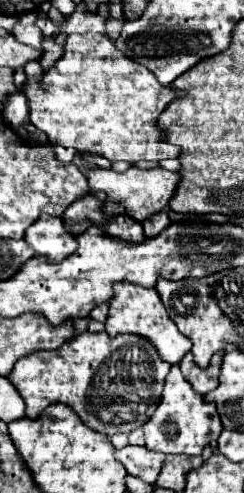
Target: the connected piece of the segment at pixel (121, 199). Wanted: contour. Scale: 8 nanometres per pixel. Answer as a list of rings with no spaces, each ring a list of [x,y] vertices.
[[[129,167],[123,173],[117,173],[113,169],[91,169],[87,171],[89,177],[89,187],[91,191],[105,191],[107,201],[105,201],[105,213],[107,215],[119,215],[119,213],[127,213],[131,217],[135,217],[137,221],[145,221],[147,217],[165,211],[169,207],[171,197],[177,191],[177,185],[181,181],[181,173],[173,173],[167,171],[163,167],[155,167],[155,169],[137,169],[137,167]]]

